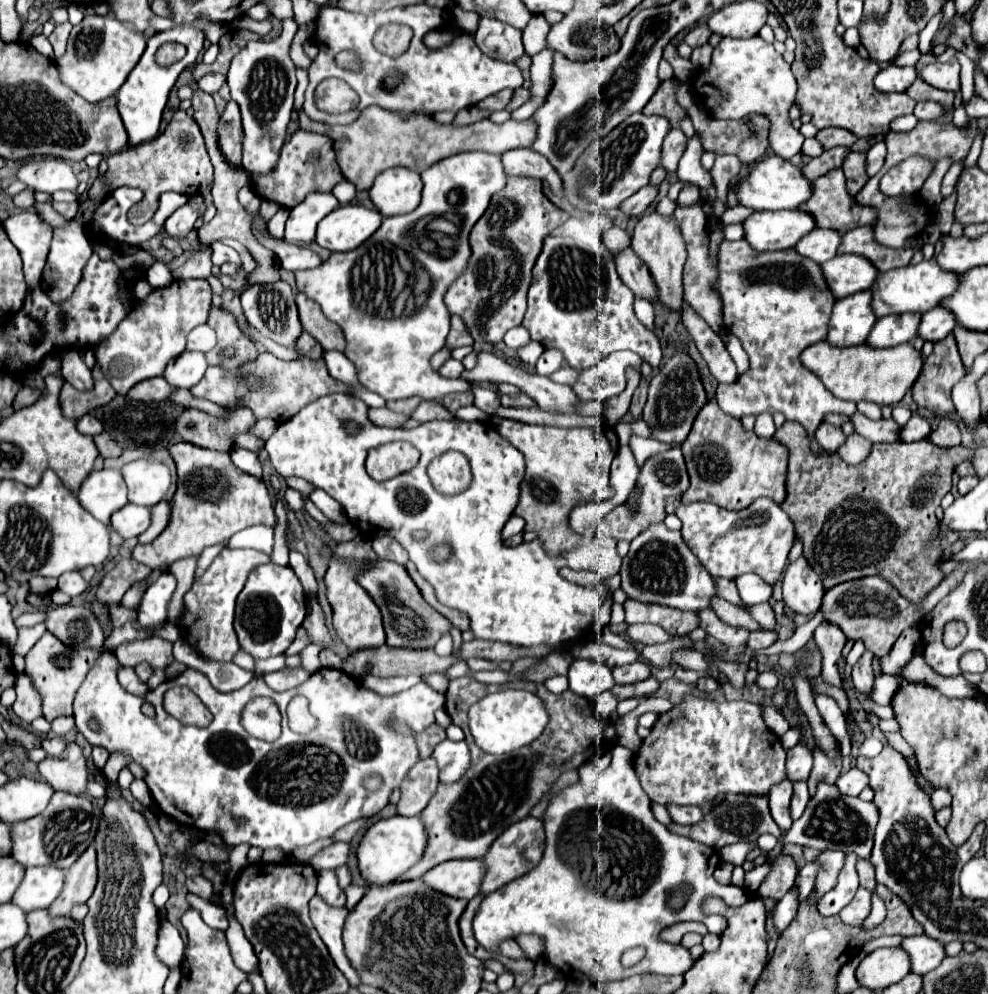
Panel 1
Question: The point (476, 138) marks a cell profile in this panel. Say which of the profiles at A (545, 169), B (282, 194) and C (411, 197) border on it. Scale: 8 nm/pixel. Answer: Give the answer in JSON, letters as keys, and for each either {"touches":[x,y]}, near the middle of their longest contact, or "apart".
{"A":{"touches":[515,148]},"B":{"touches":[332,147]},"C":{"touches":[391,168]}}

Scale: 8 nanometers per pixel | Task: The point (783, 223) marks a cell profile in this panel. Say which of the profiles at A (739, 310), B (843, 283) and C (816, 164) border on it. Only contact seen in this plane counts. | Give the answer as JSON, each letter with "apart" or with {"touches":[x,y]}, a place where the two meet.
{"A":{"touches":[764,251]},"B":"apart","C":"apart"}

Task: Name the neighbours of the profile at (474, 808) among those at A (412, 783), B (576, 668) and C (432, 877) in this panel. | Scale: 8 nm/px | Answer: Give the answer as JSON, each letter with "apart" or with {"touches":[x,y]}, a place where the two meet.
{"A":{"touches":[431,798]},"B":{"touches":[579,695]},"C":{"touches":[448,861]}}

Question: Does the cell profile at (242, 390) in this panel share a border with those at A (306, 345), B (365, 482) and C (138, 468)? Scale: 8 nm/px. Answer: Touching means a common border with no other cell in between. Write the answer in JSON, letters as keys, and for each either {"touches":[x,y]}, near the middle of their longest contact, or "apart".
{"A":{"touches":[312,360]},"B":{"touches":[315,400]},"C":"apart"}

